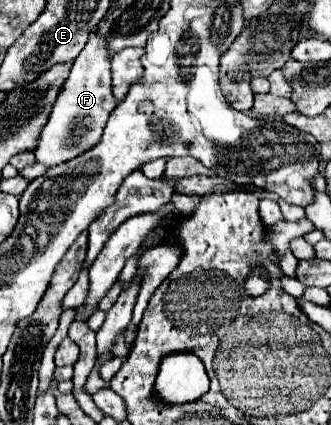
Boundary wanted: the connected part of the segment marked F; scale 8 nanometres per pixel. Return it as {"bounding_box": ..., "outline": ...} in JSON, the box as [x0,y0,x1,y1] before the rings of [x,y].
{"bounding_box":[34,32,118,168],"outline":[[[92,32],[88,44],[80,52],[80,56],[74,60],[70,78],[66,80],[66,84],[54,104],[52,118],[44,126],[40,144],[34,152],[38,162],[52,168],[52,166],[58,166],[62,162],[76,158],[84,150],[96,146],[100,142],[104,124],[116,106],[118,106],[118,102],[112,94],[108,50],[104,48],[104,40],[100,40],[100,36],[96,36],[96,32]]]}

